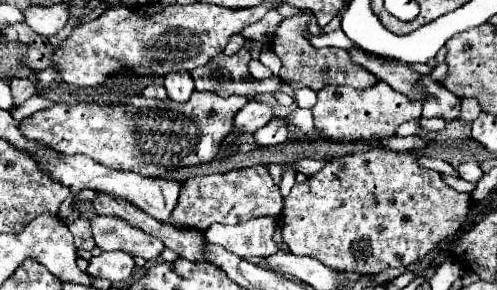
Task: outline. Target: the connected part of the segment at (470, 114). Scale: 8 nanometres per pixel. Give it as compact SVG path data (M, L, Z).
M461 98L459 102L459 122L473 122L481 114L481 106L475 98Z

